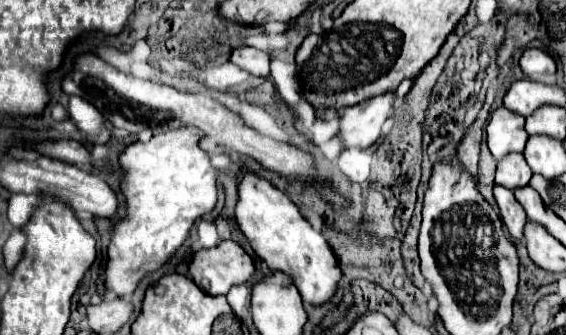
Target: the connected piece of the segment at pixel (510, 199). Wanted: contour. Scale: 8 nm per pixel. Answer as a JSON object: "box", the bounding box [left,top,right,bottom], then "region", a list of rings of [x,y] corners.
{"box":[494,185,528,239],"region":[[[494,185],[494,199],[498,203],[500,219],[506,225],[508,235],[512,239],[524,239],[524,227],[526,227],[528,219],[526,219],[524,209],[520,207],[520,203],[514,199],[514,193],[500,185]]]}

